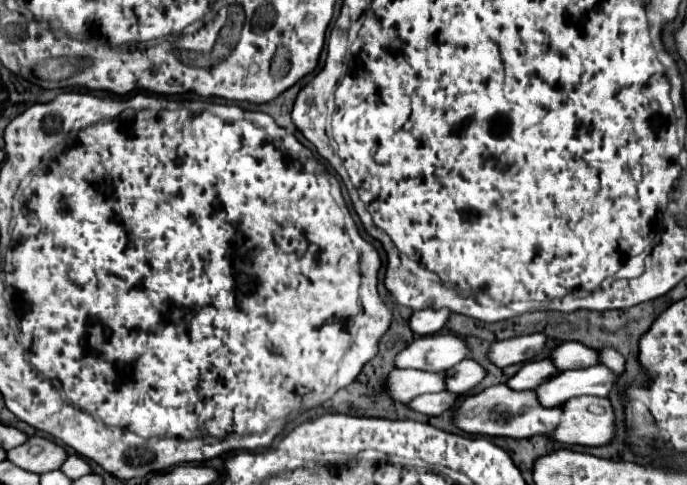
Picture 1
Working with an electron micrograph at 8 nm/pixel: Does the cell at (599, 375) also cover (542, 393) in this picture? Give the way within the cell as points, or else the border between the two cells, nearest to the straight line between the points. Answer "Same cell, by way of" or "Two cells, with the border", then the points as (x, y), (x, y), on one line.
Same cell, by way of (570, 387)

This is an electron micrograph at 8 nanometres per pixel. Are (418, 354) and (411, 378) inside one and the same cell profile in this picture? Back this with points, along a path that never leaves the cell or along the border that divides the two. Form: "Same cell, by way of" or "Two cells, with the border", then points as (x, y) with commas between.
Two cells, with the border (396, 368), (418, 369), (424, 372), (441, 372), (446, 370)

